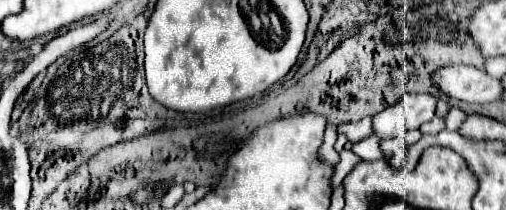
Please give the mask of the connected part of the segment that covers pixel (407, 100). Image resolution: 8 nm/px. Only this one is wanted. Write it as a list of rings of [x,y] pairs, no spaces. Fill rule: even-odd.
[[[405,94],[395,106],[373,116],[373,132],[379,140],[399,138],[405,130],[417,130],[435,114],[437,98],[431,94]]]

